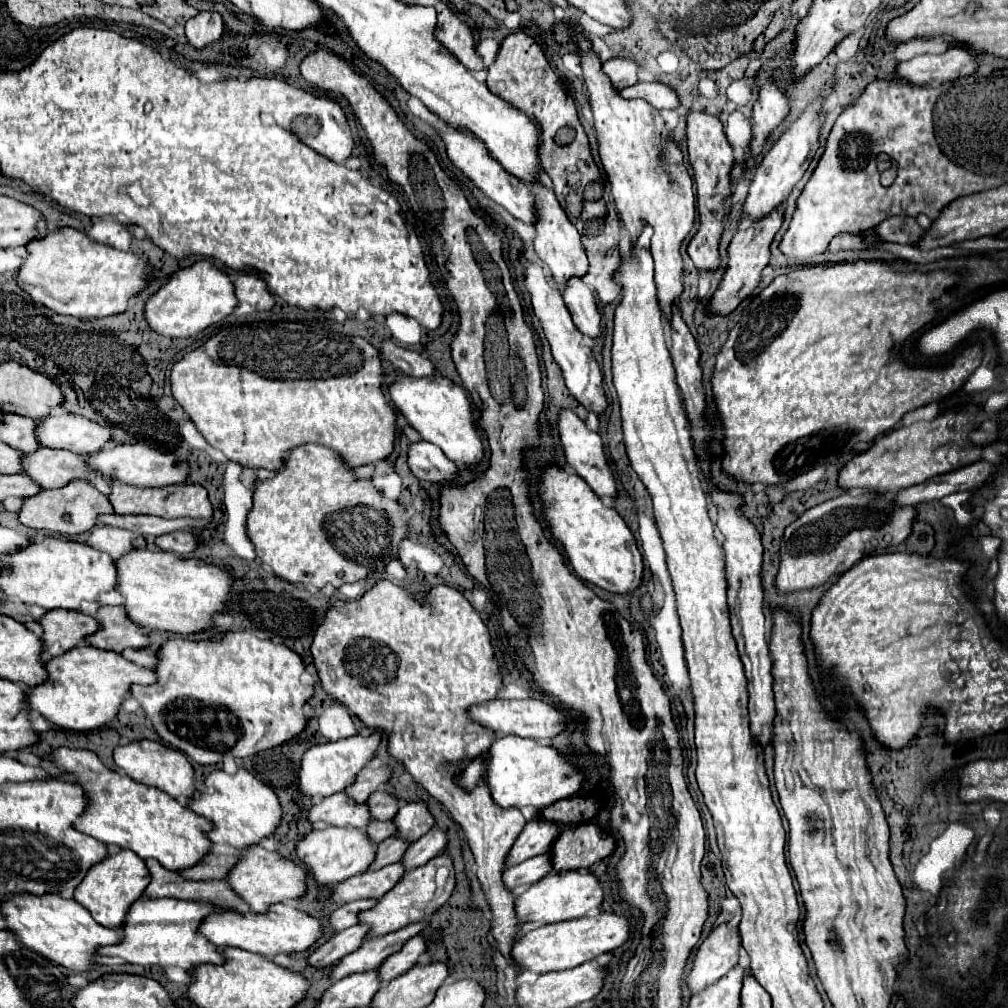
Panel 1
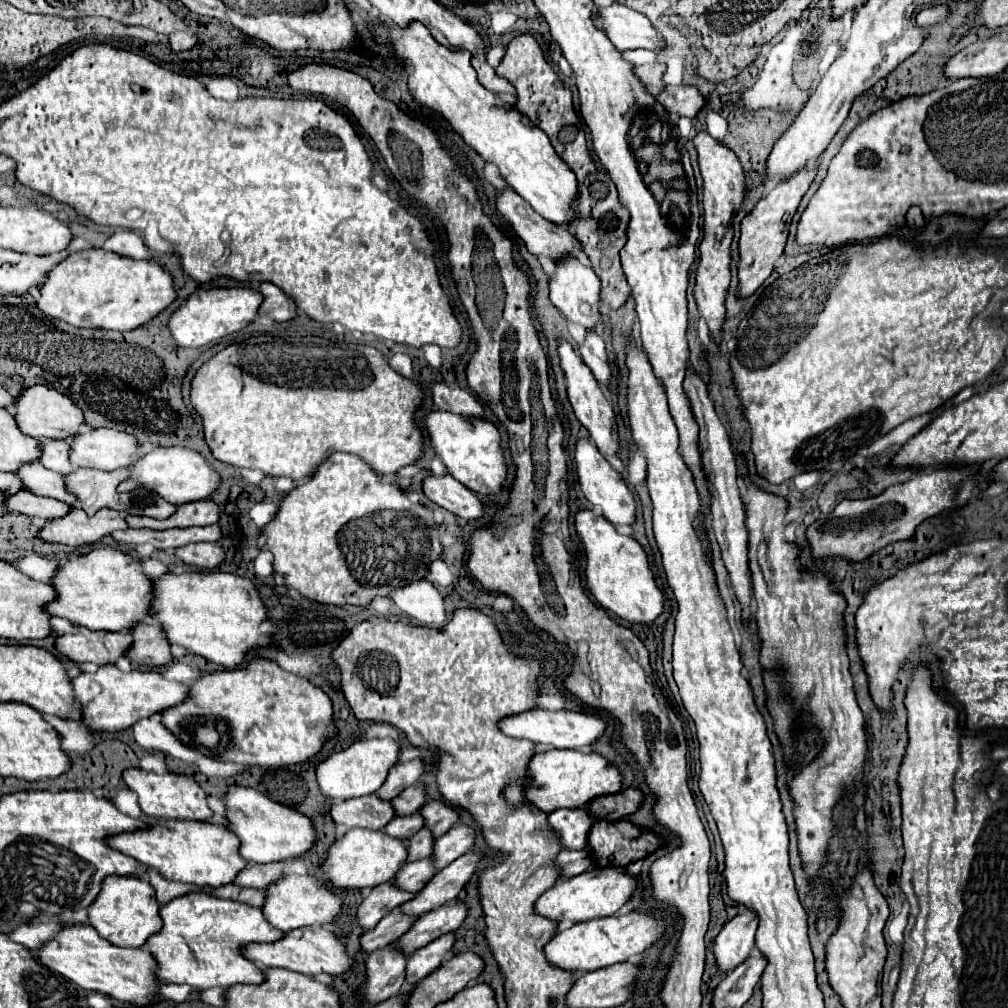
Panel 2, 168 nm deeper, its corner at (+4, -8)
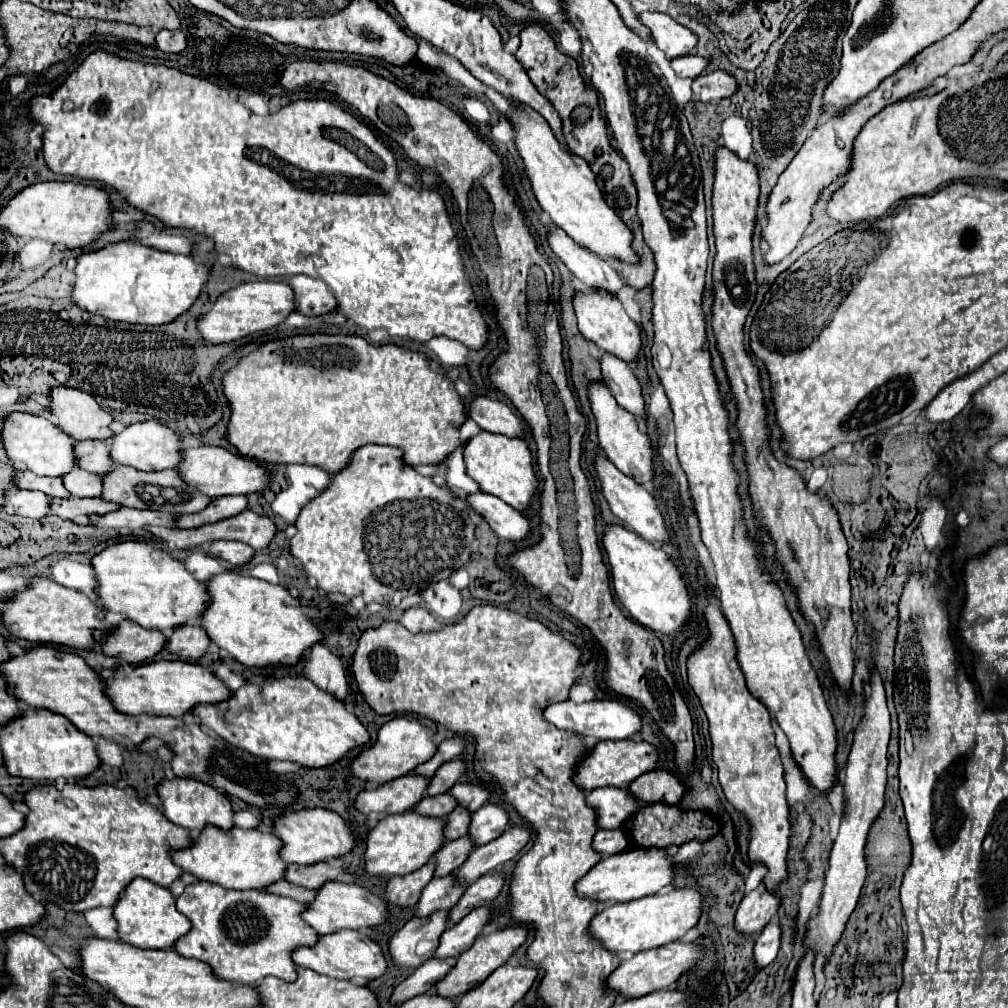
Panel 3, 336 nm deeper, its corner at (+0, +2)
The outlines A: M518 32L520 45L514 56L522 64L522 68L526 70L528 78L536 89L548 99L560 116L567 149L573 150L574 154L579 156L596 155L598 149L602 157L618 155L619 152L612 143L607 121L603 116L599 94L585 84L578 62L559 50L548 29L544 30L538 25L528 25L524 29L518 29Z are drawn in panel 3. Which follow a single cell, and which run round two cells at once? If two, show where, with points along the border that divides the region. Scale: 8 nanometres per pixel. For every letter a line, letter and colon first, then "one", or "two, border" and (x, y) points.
A: one

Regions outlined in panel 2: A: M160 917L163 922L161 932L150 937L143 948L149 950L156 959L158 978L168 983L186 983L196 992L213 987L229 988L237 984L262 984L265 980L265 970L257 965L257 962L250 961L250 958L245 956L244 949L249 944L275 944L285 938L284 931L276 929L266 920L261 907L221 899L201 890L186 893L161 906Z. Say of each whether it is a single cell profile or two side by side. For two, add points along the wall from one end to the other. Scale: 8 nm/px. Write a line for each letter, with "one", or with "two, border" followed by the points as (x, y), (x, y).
A: one

